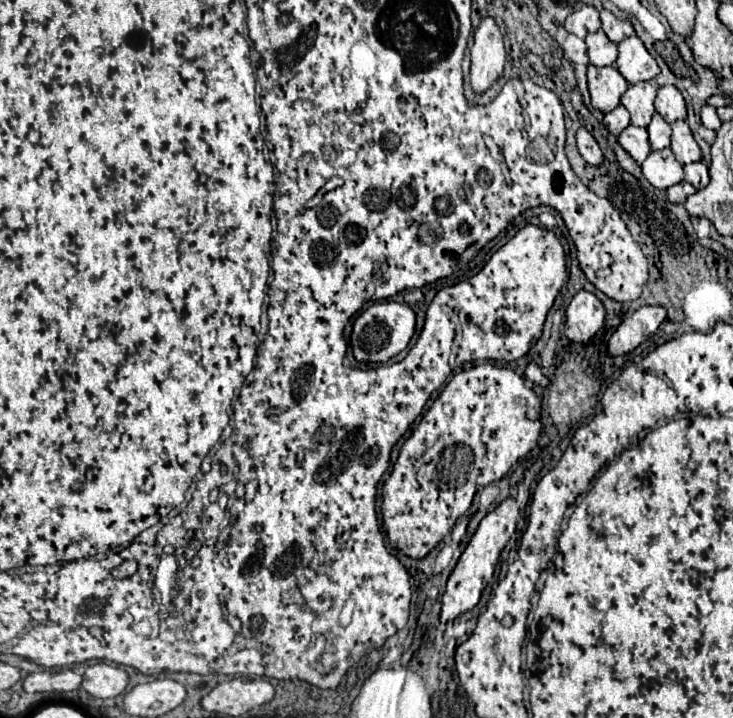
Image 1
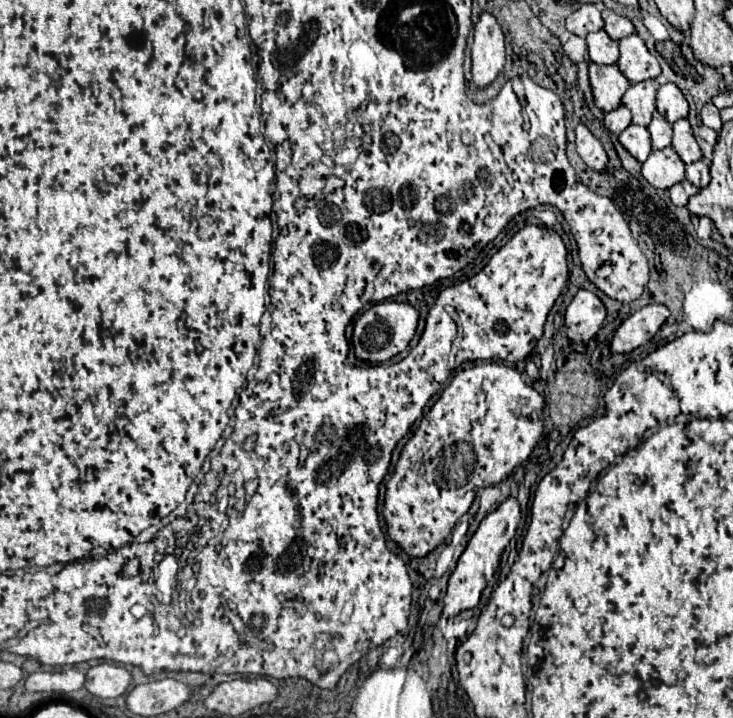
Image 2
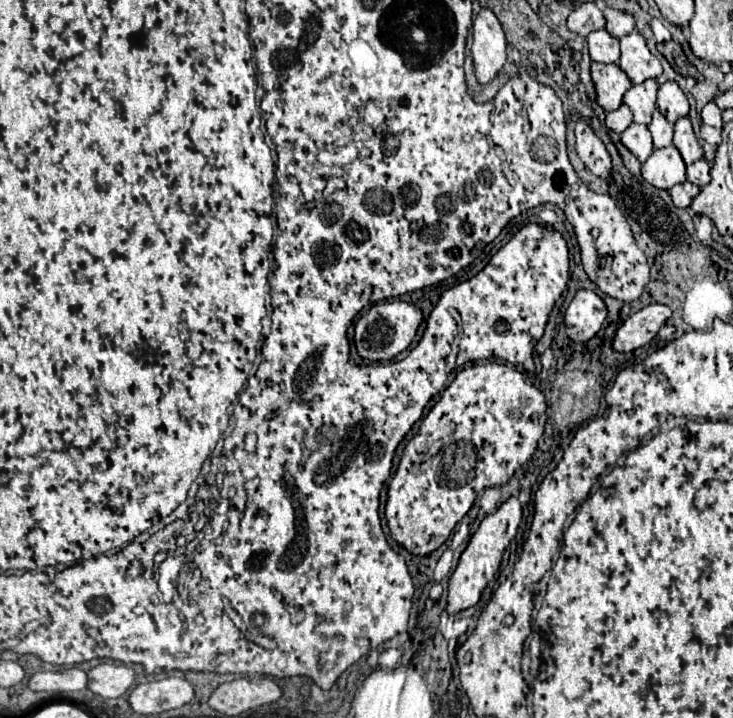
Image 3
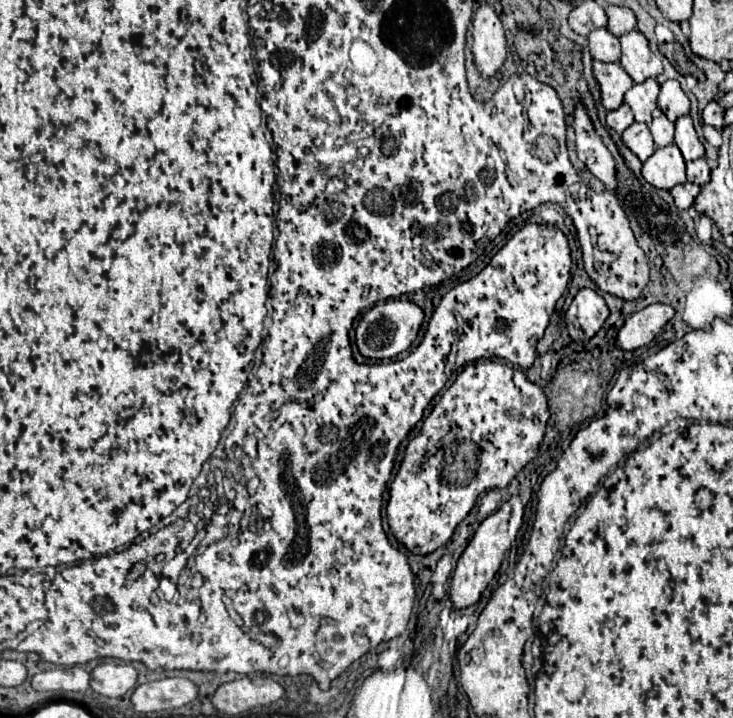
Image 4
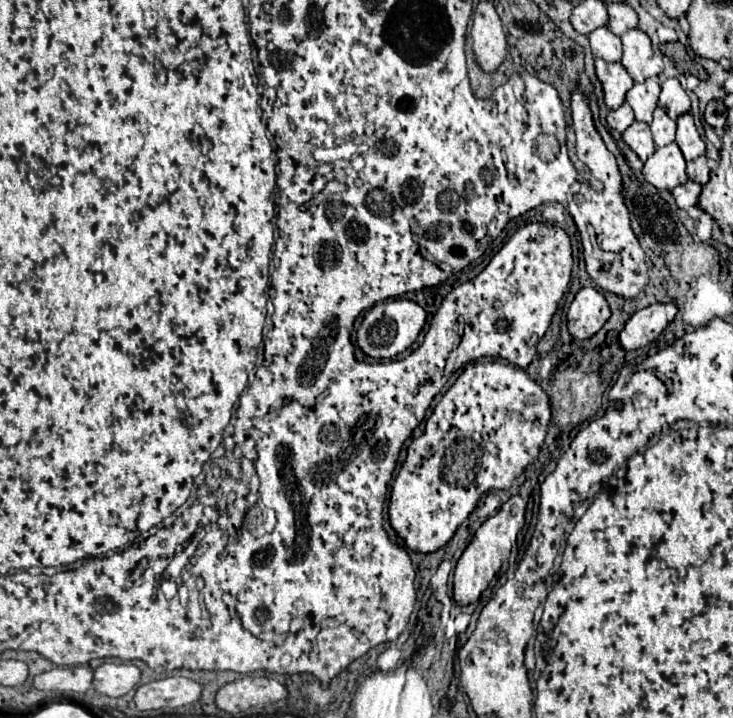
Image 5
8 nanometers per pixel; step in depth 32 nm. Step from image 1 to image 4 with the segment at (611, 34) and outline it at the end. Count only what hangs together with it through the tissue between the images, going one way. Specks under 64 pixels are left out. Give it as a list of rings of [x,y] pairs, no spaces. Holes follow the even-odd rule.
[[[608,6],[606,8],[606,16],[608,16],[608,26],[606,26],[608,32],[612,32],[618,38],[628,34],[628,32],[632,32],[636,28],[636,16],[628,8]]]

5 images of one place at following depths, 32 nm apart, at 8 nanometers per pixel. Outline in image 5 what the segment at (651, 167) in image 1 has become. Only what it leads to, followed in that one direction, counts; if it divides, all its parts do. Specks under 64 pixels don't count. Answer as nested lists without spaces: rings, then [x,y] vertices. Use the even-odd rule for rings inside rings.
[[[672,142],[664,148],[656,148],[656,152],[644,162],[642,174],[656,188],[672,190],[678,184],[684,184],[686,182],[686,162],[684,162],[684,156],[678,144]]]

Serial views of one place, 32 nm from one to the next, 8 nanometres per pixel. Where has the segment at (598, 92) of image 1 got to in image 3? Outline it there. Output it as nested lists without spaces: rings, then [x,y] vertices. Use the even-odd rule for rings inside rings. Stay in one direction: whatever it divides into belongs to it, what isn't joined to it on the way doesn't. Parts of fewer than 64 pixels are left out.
[[[596,64],[590,66],[592,82],[596,88],[596,102],[606,110],[612,112],[622,104],[624,92],[632,86],[630,78],[620,70],[618,64]]]

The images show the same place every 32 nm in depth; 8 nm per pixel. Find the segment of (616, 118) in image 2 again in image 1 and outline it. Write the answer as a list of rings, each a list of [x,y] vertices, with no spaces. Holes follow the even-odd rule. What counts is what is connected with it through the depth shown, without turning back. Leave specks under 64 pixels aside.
[[[618,106],[612,112],[604,114],[604,126],[614,136],[618,136],[628,124],[630,124],[630,114],[628,114],[628,110],[624,106]]]

